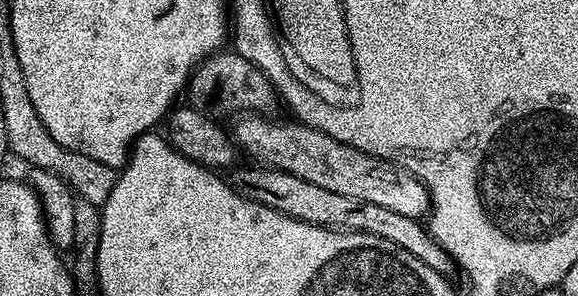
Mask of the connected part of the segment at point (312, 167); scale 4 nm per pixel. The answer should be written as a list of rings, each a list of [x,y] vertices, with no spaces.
[[[241,116],[231,126],[231,137],[242,151],[250,154],[252,161],[264,164],[274,170],[282,170],[291,176],[299,176],[299,180],[307,180],[307,184],[315,184],[318,188],[327,188],[327,192],[339,192],[339,196],[352,196],[354,200],[367,200],[371,204],[379,204],[383,208],[391,208],[391,212],[399,212],[403,216],[424,219],[431,207],[429,205],[429,189],[411,172],[393,165],[388,158],[376,158],[364,154],[361,150],[351,148],[314,126],[298,124],[296,121],[273,122],[269,116]]]

